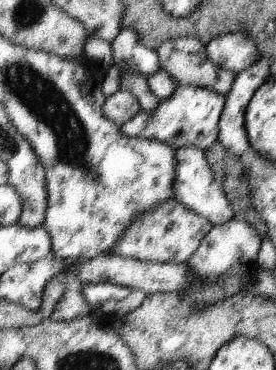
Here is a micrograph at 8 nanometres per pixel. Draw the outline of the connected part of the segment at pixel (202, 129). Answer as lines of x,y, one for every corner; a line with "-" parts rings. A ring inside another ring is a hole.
178,84
172,97
159,101
158,109
154,109
152,113
144,113
141,110
121,126
121,132
128,139
153,138
169,144
174,149
193,146
205,151
219,140
219,120
226,101
226,96
220,95
212,88

